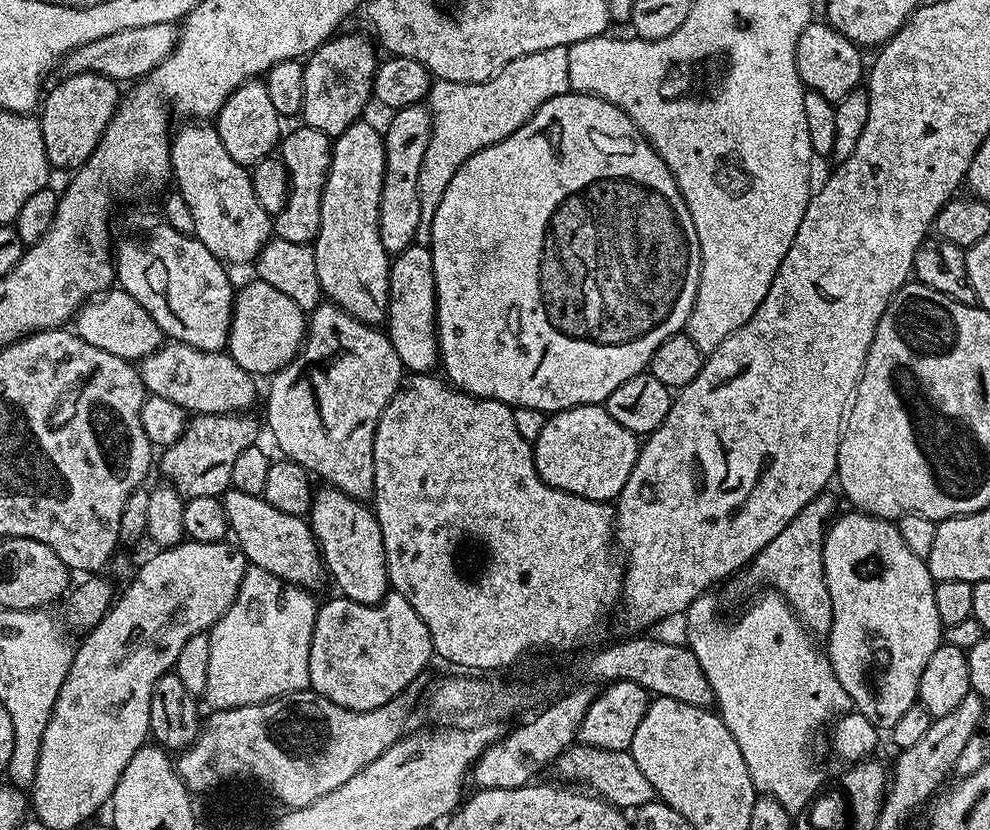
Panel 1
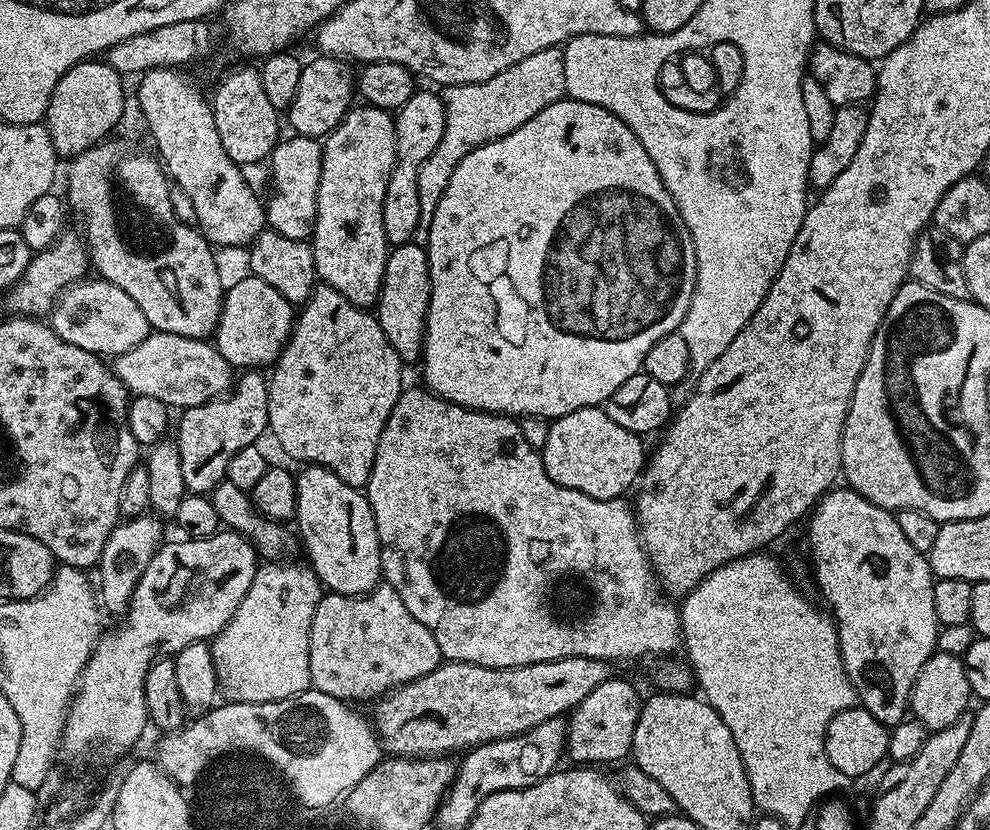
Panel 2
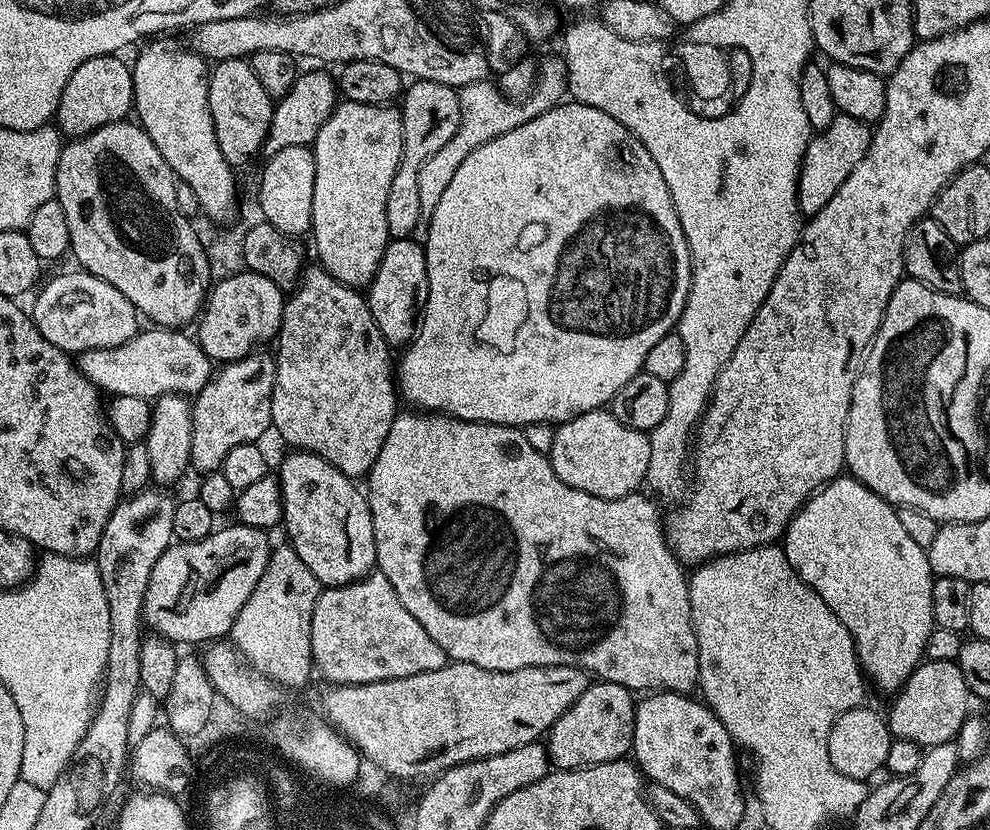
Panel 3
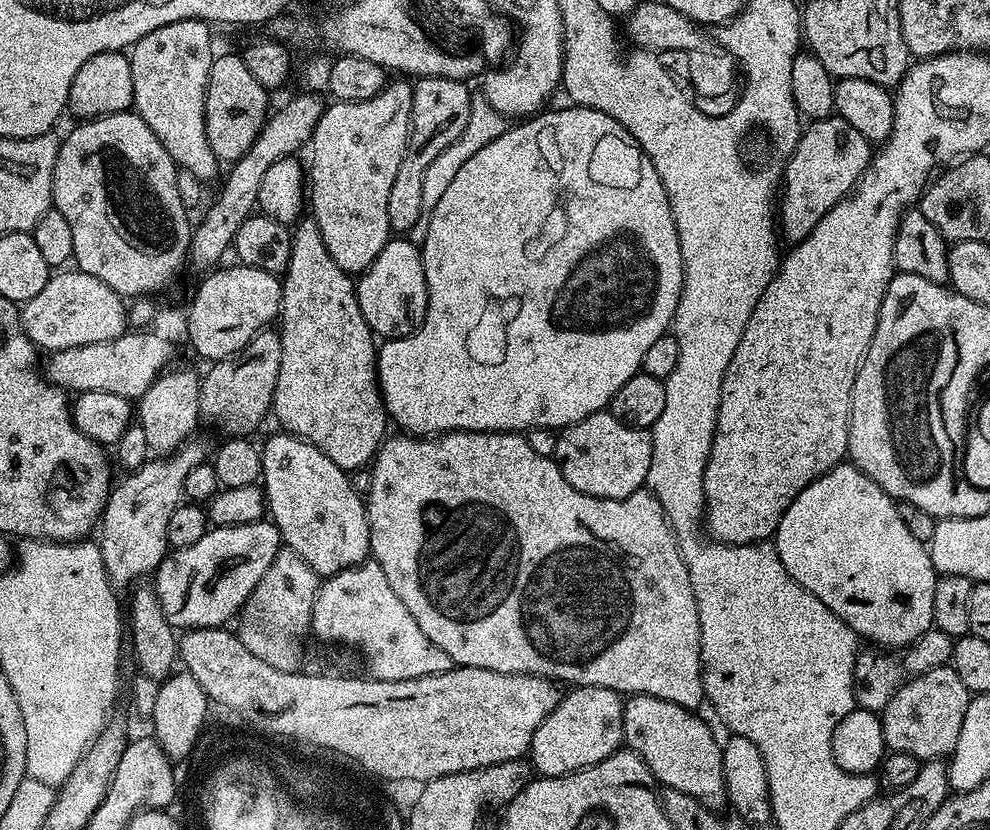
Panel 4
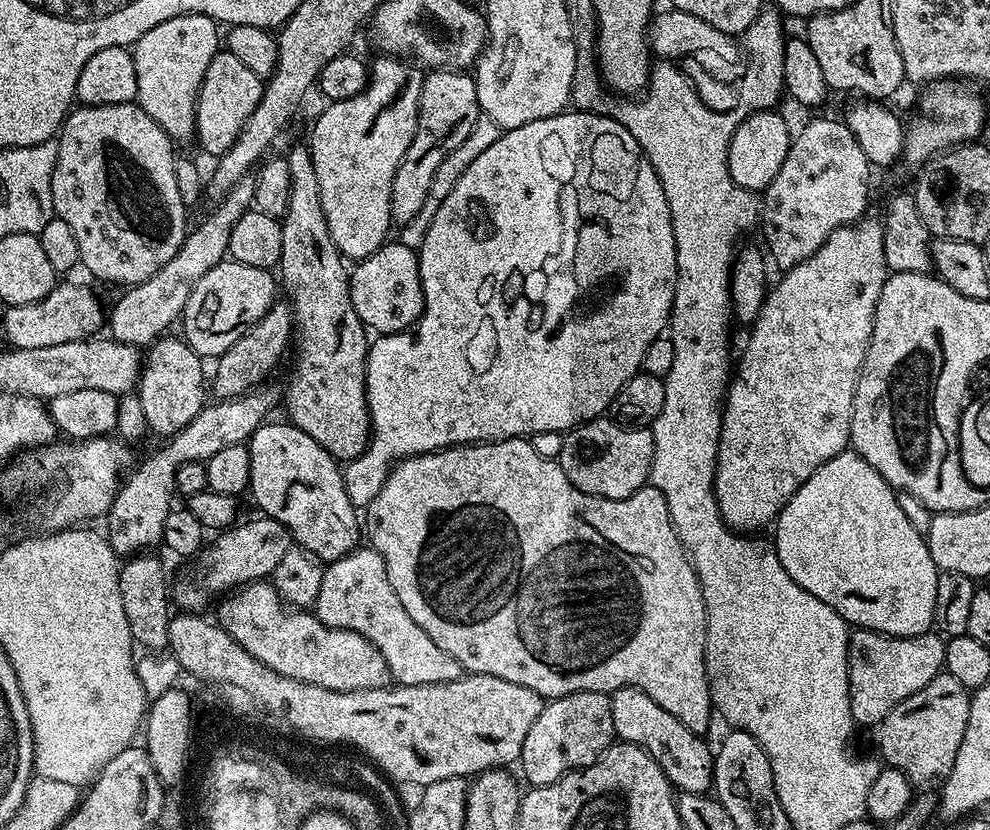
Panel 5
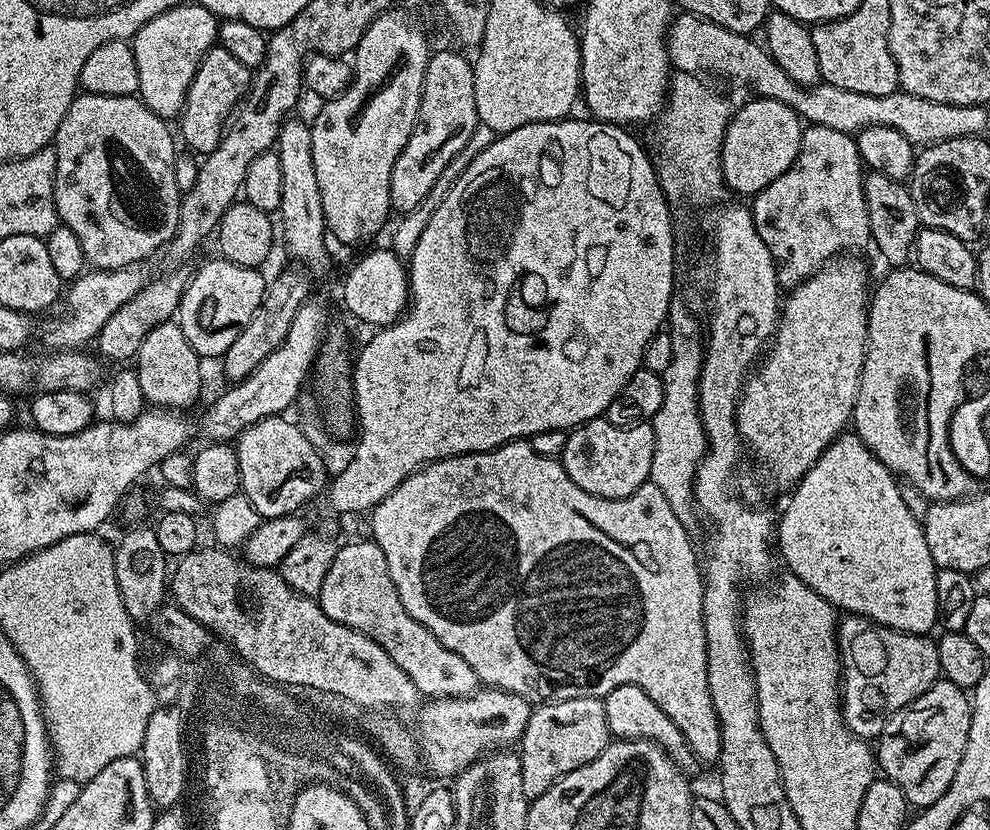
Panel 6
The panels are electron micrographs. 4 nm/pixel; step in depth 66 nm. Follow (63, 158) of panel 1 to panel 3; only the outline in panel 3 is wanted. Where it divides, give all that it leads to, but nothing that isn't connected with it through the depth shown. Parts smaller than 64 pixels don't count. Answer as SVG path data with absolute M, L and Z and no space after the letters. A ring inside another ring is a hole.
M98 54L83 60L82 66L70 74L70 82L64 84L62 98L54 117L65 137L85 136L107 124L125 119L133 111L132 69L120 61L116 54Z

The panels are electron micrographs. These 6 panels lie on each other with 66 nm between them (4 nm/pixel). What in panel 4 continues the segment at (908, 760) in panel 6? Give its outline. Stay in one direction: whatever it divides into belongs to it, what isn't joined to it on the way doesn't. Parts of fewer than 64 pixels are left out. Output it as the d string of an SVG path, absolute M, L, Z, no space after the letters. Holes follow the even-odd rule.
M951 666L932 668L905 679L880 716L887 751L910 754L921 762L951 757L958 746L958 734L962 734L962 718L966 718L969 699L968 688L962 686L962 678Z

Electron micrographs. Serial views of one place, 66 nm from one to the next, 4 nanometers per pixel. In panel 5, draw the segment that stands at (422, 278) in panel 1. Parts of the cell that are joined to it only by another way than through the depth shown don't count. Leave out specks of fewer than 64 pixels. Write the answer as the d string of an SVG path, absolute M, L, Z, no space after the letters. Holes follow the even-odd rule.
M385 242L378 251L351 269L348 289L350 302L354 302L354 310L365 329L381 336L408 332L424 312L424 291L417 249L407 248L399 242Z

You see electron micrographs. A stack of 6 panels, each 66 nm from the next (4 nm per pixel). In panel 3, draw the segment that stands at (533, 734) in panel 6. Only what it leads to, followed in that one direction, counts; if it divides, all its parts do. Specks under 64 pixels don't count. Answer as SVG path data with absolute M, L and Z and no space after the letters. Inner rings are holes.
M609 680L589 683L582 698L578 698L578 702L574 702L574 706L570 706L570 710L566 710L566 714L562 714L558 718L558 722L554 722L554 726L548 729L546 747L549 761L557 769L563 770L566 768L589 768L592 764L605 764L625 759L632 750L634 718L638 703L637 697L632 696L635 695L629 689L618 686Z

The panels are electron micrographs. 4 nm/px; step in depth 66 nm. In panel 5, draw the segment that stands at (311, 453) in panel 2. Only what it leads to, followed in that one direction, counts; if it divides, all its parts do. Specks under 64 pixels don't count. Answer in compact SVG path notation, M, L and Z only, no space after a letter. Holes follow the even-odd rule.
M296 144L286 153L286 159L290 168L290 202L280 220L282 254L278 276L283 291L285 288L292 295L297 352L282 404L288 407L287 419L293 426L310 434L337 462L347 462L367 452L372 439L372 419L364 389L370 336L354 310L354 302L350 302L350 272L347 267L344 269L345 257L334 246L326 226L312 153L305 145L303 148Z

